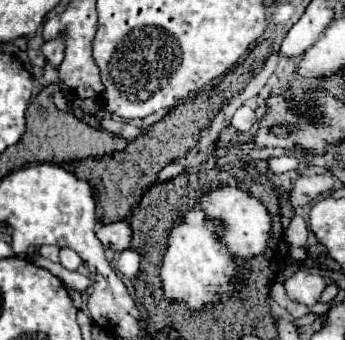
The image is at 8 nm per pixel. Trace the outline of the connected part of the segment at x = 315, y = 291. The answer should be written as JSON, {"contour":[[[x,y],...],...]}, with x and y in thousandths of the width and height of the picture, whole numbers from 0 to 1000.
{"contour":[[[861,794],[849,812],[838,812],[820,829],[820,841],[826,841],[832,871],[849,888],[872,888],[872,894],[907,900],[925,882],[936,847],[942,847],[942,824],[925,806],[896,806],[896,800]]]}

